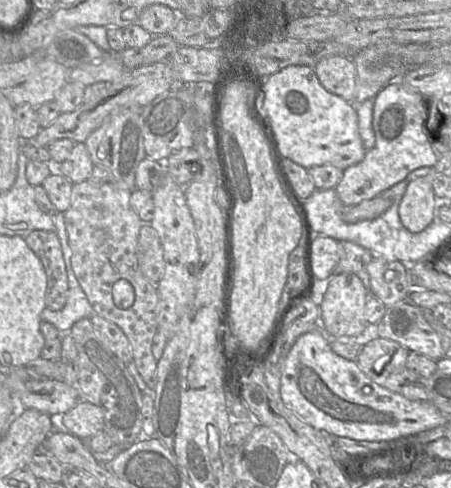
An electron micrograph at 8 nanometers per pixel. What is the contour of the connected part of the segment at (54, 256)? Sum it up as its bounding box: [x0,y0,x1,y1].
[24,230,68,311]

